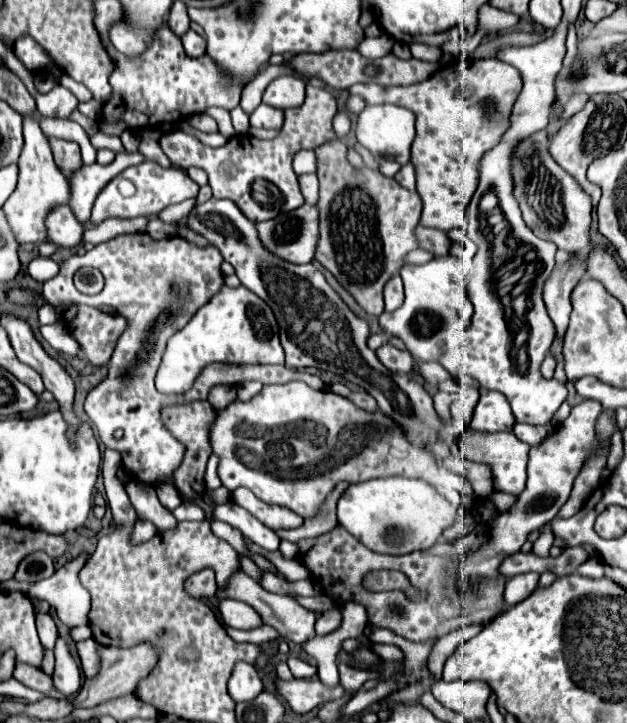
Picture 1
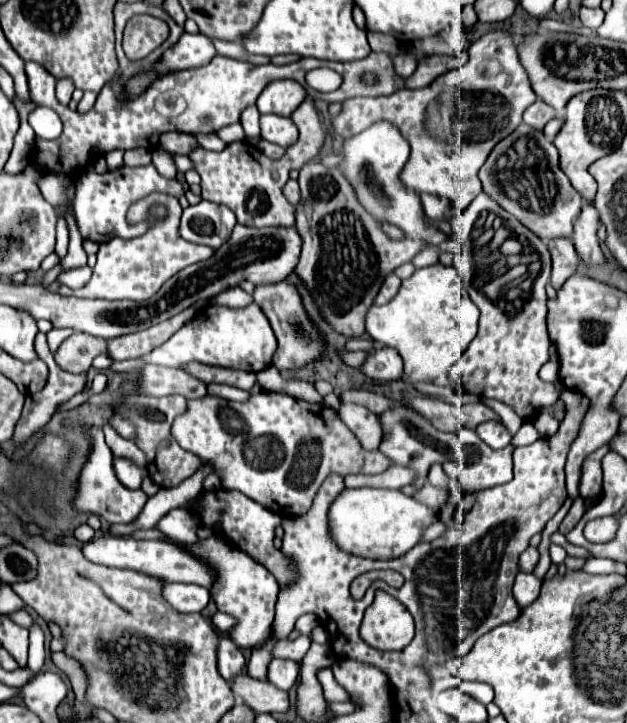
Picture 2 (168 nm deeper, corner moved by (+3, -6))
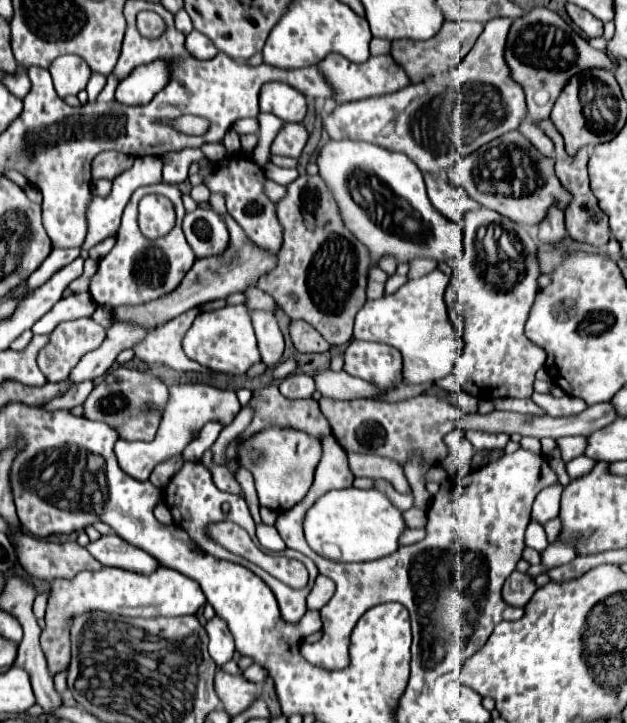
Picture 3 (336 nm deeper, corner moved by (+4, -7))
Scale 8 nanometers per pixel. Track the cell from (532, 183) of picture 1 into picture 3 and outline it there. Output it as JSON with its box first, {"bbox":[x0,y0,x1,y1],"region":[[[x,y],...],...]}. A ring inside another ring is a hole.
{"bbox":[447,131,571,227],"region":[[[509,131],[507,135],[483,145],[473,155],[459,159],[447,173],[451,183],[465,189],[479,205],[523,225],[537,227],[551,207],[565,211],[567,203],[571,203],[571,193],[555,175],[555,159],[537,151],[521,131]]]}

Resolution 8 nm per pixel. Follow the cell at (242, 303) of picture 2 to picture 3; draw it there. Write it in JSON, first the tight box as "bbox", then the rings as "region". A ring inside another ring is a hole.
{"bbox":[249,309,283,367],"region":[[[259,309],[249,311],[249,315],[257,333],[261,359],[267,367],[275,367],[283,355],[283,333],[277,325],[277,319],[273,313],[259,311]]]}

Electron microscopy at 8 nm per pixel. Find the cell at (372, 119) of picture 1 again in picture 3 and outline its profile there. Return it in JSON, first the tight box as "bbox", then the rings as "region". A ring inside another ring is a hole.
{"bbox":[319,141,463,263],"region":[[[329,141],[323,145],[319,159],[319,175],[329,185],[345,225],[357,235],[357,239],[367,245],[371,251],[371,259],[377,263],[377,259],[385,253],[395,255],[399,263],[409,263],[415,257],[427,257],[435,261],[453,261],[463,257],[463,231],[457,223],[451,223],[447,217],[439,215],[425,193],[423,173],[419,167],[403,153],[389,151],[385,147],[379,147],[375,143],[367,141]]]}

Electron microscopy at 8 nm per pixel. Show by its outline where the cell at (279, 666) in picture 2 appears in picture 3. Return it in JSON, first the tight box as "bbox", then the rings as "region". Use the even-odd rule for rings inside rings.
{"bbox":[243,663,269,683],"region":[[[253,663],[251,667],[247,667],[243,675],[245,675],[249,681],[253,681],[253,683],[263,683],[265,679],[269,679],[267,669],[265,669],[265,667],[259,667],[257,663]]]}

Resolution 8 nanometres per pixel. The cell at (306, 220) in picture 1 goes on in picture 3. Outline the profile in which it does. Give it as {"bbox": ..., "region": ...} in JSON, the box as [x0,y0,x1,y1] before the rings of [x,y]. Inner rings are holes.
{"bbox":[113,213,277,329],"region":[[[227,213],[223,215],[231,233],[229,245],[223,253],[219,255],[211,255],[205,259],[197,259],[193,263],[193,267],[189,269],[189,273],[183,277],[183,281],[179,283],[179,287],[155,301],[143,303],[143,305],[121,305],[113,309],[113,323],[133,323],[145,329],[155,329],[163,323],[167,323],[169,319],[193,309],[193,307],[201,307],[203,303],[215,301],[215,299],[227,299],[233,293],[245,293],[251,287],[257,287],[257,281],[267,275],[267,271],[275,269],[275,261],[277,261],[277,253],[271,253],[263,247],[257,247],[255,243],[251,243],[251,239],[247,239],[247,235],[243,233],[243,229],[239,227],[239,223],[235,223]]]}

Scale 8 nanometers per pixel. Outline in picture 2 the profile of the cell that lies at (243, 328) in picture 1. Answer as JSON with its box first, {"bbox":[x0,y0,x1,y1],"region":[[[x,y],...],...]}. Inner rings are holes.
{"bbox":[114,304,276,372],"region":[[[216,304],[204,306],[188,326],[182,326],[166,344],[152,350],[150,354],[136,360],[114,362],[116,372],[134,372],[138,364],[160,364],[180,368],[186,362],[202,362],[210,366],[224,366],[246,372],[260,372],[272,364],[272,354],[276,352],[276,336],[272,334],[270,322],[264,312],[252,304],[248,308],[224,308]]]}

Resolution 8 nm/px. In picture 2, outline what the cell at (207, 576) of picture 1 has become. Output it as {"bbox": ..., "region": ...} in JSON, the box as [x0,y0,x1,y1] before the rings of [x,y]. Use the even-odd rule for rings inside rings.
{"bbox":[162,582,210,612],"region":[[[166,582],[162,586],[162,598],[178,612],[200,612],[210,602],[210,592],[198,584]]]}

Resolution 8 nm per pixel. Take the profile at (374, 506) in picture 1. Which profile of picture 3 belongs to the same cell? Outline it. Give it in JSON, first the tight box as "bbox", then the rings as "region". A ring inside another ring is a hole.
{"bbox":[305,489,407,561],"region":[[[339,489],[329,491],[307,511],[305,521],[307,543],[317,555],[331,561],[375,561],[399,549],[399,537],[407,529],[403,511],[399,511],[387,495],[377,489]]]}

